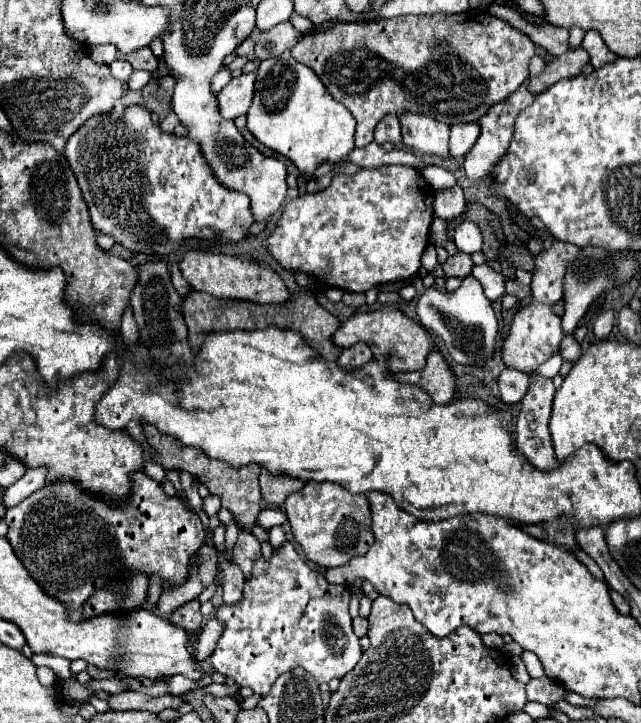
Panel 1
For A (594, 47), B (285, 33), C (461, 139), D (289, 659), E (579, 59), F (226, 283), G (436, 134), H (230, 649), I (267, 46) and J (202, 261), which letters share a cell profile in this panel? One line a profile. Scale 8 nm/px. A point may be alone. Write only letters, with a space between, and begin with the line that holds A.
A
B I
C
D H
E
F J
G

